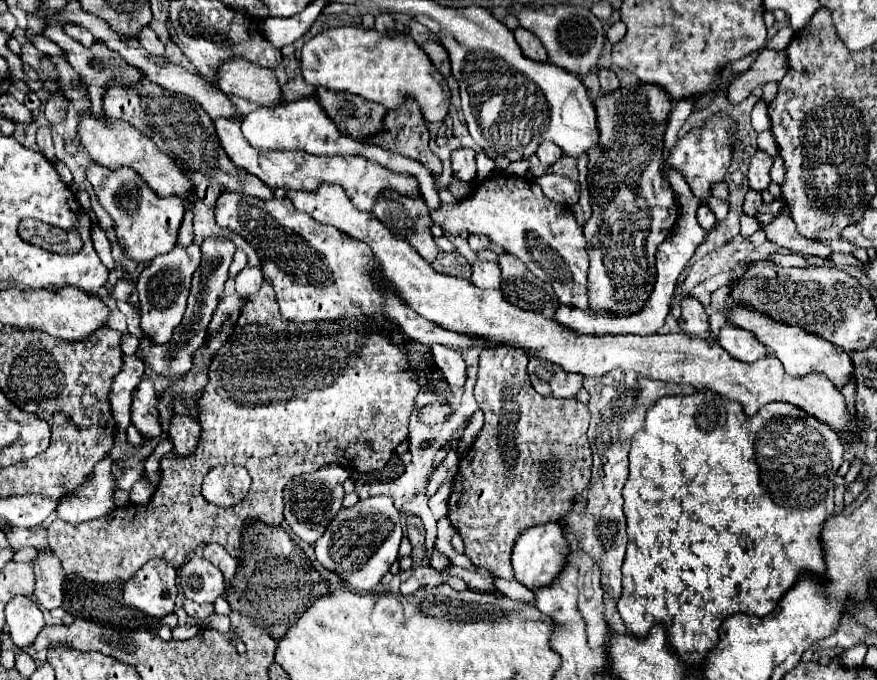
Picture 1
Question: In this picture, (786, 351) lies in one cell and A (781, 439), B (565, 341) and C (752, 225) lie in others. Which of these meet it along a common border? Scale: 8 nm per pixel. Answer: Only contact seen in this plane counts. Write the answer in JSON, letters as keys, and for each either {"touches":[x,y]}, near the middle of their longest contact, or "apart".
{"A":"apart","B":{"touches":[805,373]},"C":"apart"}

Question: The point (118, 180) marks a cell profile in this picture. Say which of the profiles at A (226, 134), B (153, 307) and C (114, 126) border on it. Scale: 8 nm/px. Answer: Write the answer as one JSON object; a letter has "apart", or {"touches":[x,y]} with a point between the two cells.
{"A":"apart","B":{"touches":[163,254]},"C":{"touches":[144,181]}}

